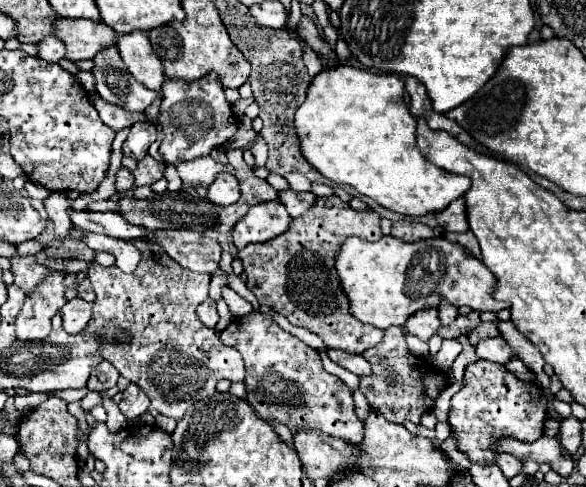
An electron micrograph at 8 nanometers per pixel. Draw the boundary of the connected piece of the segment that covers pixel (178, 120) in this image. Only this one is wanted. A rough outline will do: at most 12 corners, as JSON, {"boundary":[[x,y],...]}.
{"boundary":[[219,76],[163,82],[167,164],[209,156],[237,118]]}

